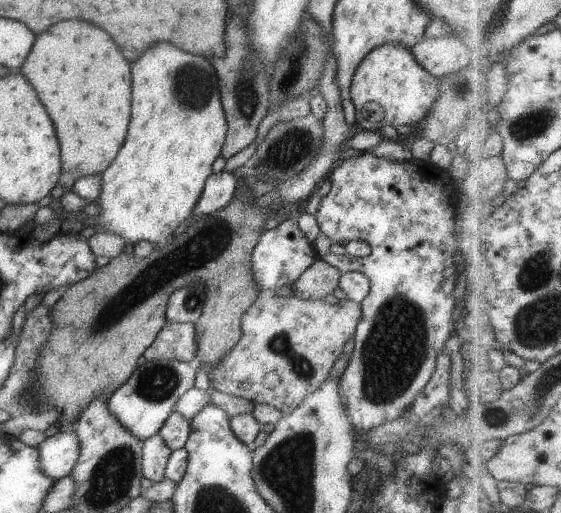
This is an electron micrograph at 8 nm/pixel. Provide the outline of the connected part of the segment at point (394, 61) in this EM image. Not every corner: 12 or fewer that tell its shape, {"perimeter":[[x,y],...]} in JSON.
{"perimeter":[[385,43],[357,65],[355,124],[418,126],[439,79]]}

